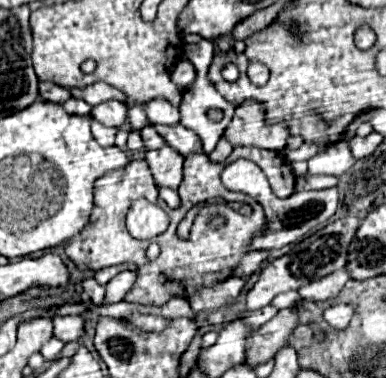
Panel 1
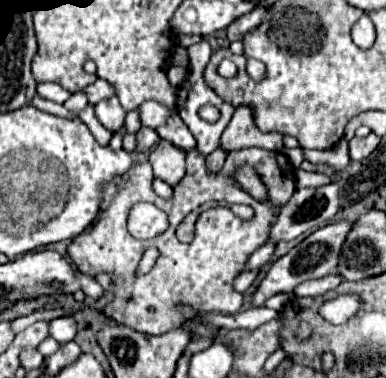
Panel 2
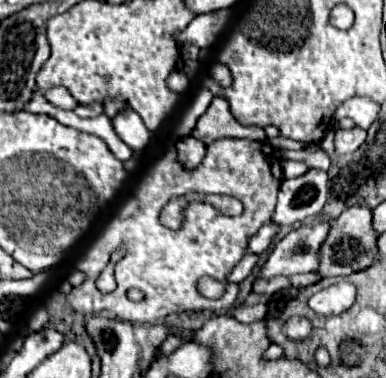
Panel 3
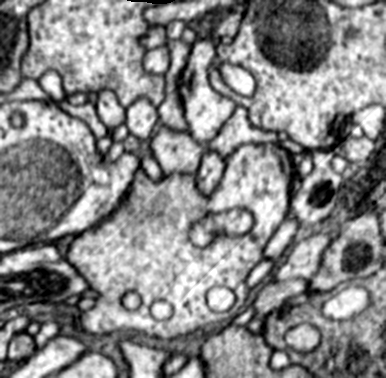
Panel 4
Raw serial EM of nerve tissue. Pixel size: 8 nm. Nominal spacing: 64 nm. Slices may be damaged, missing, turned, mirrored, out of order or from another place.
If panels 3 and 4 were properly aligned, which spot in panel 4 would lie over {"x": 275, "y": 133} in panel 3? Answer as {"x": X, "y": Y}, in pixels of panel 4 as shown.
{"x": 291, "y": 138}

